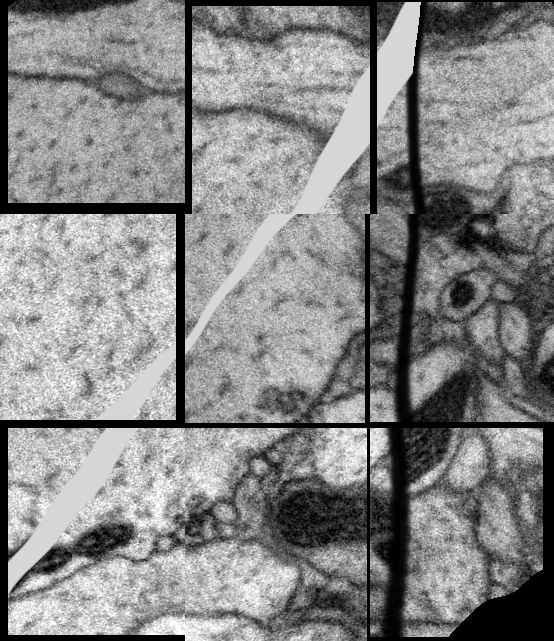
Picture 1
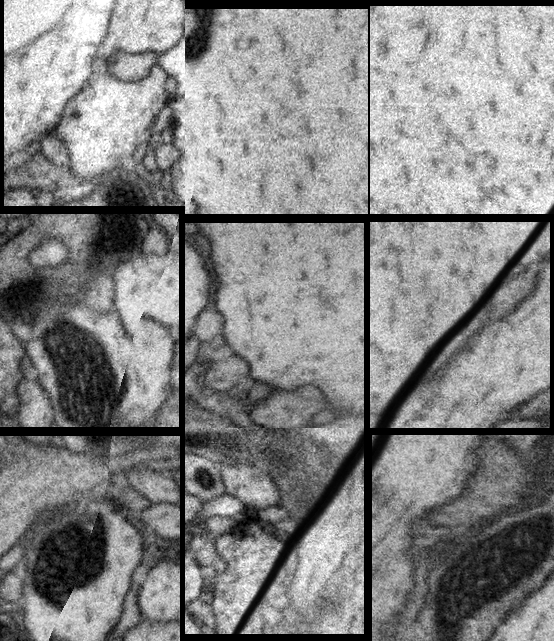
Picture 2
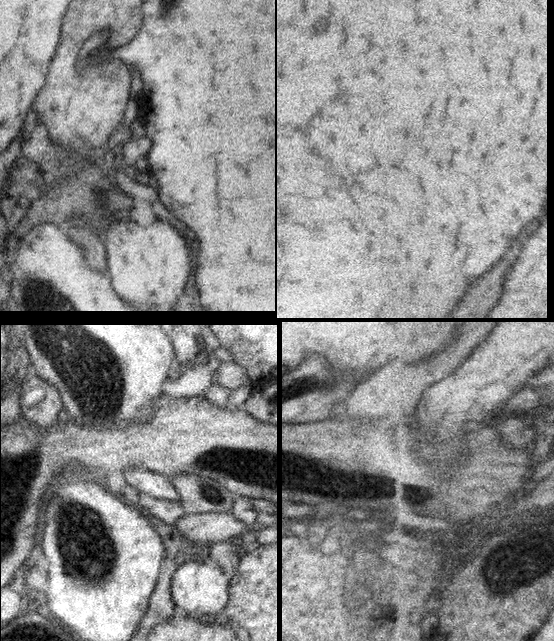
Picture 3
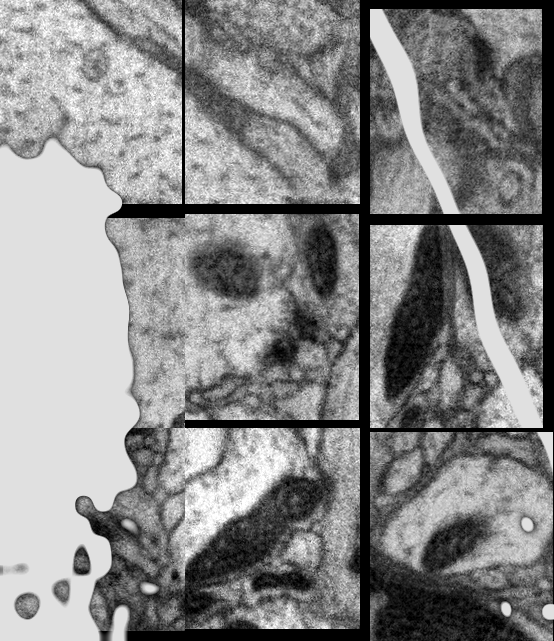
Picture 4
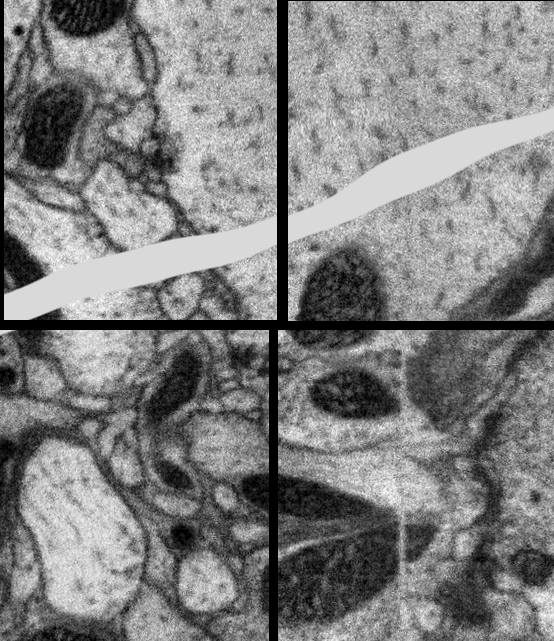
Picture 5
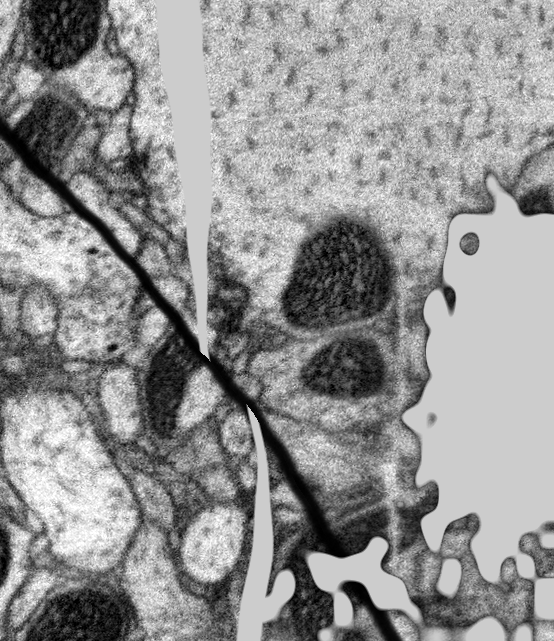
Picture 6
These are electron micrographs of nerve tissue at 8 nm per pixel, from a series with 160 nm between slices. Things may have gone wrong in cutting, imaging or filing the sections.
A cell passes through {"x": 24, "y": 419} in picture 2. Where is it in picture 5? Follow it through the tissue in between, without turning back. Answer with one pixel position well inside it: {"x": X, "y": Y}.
{"x": 42, "y": 379}

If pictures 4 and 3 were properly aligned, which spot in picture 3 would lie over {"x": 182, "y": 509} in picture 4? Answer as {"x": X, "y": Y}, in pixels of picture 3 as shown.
{"x": 77, "y": 227}

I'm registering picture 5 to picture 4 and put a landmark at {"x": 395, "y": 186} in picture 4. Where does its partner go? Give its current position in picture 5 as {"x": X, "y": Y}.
{"x": 432, "y": 477}

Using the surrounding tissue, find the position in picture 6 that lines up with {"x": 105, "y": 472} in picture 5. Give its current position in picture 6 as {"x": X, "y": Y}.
{"x": 104, "y": 447}

